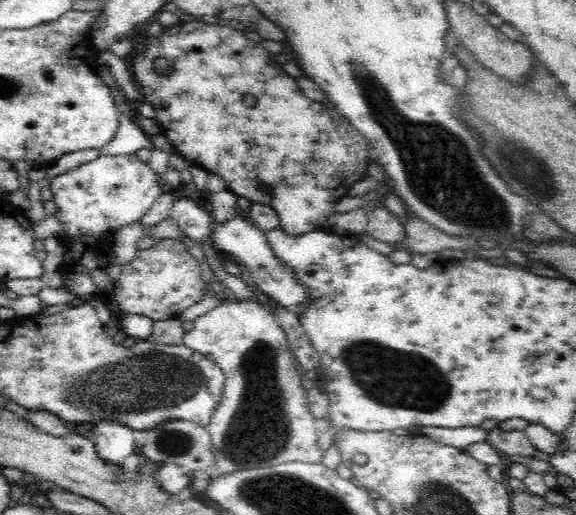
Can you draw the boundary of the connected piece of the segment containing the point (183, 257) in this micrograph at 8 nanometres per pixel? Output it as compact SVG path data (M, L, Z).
M160 239L154 246L138 250L136 257L121 269L111 303L120 313L145 315L154 321L178 318L207 294L199 263L180 239Z

